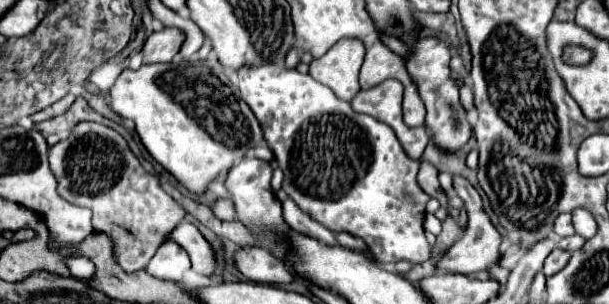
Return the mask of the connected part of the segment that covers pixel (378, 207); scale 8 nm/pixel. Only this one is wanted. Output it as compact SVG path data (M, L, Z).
M264 64L260 68L242 68L238 72L238 88L242 100L258 118L264 140L274 152L278 168L284 172L282 190L306 212L310 218L332 230L348 232L362 238L378 262L408 260L422 264L430 258L430 246L424 236L424 214L430 196L418 186L418 160L406 156L394 130L368 114L352 110L350 102L340 100L328 86L316 82L312 76L288 70L284 64Z

